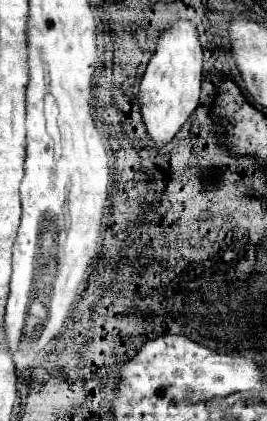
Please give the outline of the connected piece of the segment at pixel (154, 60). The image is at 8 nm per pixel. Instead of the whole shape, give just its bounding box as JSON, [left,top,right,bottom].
[139,20,203,146]

